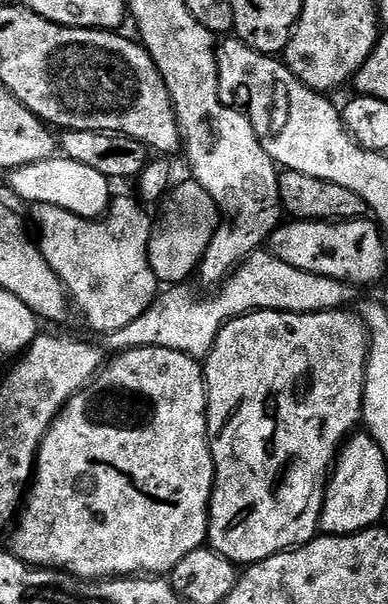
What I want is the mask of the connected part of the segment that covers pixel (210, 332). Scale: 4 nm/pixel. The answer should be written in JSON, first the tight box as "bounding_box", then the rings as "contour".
{"bounding_box":[102,248,358,360],"contour":[[[260,248],[240,264],[230,278],[214,291],[212,298],[194,294],[190,285],[172,285],[156,297],[151,306],[133,324],[115,330],[102,339],[104,351],[123,354],[126,350],[165,348],[188,354],[196,360],[206,359],[213,348],[221,328],[235,318],[251,314],[254,310],[280,310],[290,314],[316,314],[319,311],[342,309],[353,301],[358,289],[350,283],[301,272],[277,260],[266,249]]]}

